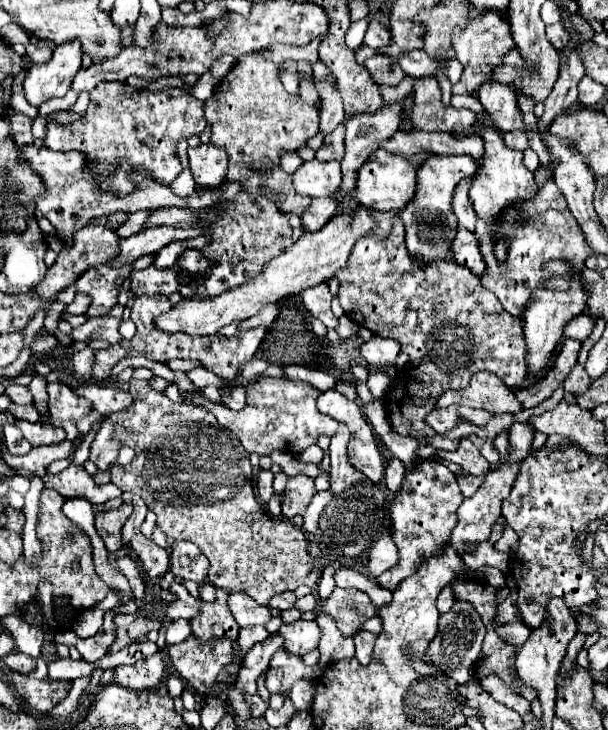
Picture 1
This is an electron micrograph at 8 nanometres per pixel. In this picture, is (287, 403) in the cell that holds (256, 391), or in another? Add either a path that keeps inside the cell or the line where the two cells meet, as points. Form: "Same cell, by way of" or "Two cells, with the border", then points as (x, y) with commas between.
Same cell, by way of (269, 400)

